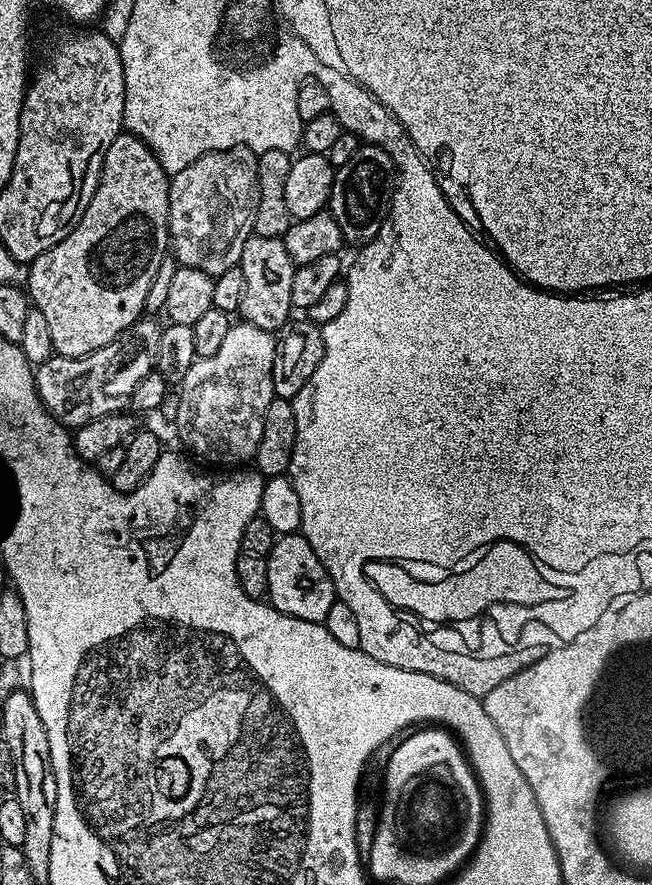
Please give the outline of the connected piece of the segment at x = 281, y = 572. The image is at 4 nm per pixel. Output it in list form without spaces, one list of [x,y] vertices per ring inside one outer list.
[[[302,534],[281,535],[268,555],[268,595],[272,607],[287,616],[302,618],[306,622],[319,624],[327,621],[332,604],[337,603],[336,591],[332,585],[323,560],[314,554],[310,542]]]

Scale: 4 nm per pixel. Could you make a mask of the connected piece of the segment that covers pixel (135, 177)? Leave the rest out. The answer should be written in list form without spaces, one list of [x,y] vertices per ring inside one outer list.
[[[127,130],[121,131],[120,135],[114,138],[114,142],[110,142],[110,150],[106,150],[106,158],[100,171],[100,181],[94,190],[94,198],[90,198],[90,206],[86,206],[86,214],[82,214],[78,226],[74,226],[70,230],[70,234],[66,234],[66,238],[62,238],[62,242],[50,246],[50,250],[38,254],[38,258],[34,258],[30,262],[30,267],[26,272],[26,292],[30,297],[31,303],[38,310],[42,310],[42,315],[46,317],[46,323],[50,325],[50,338],[54,338],[54,346],[56,347],[55,355],[85,356],[90,354],[94,350],[118,340],[121,334],[134,321],[141,319],[143,312],[140,311],[143,310],[144,303],[147,302],[148,295],[152,292],[152,283],[158,280],[158,277],[161,275],[164,261],[170,252],[170,241],[168,238],[168,215],[170,214],[169,179],[169,173],[164,171],[164,167],[160,165],[158,158],[150,150],[150,146],[146,146],[131,132]]]

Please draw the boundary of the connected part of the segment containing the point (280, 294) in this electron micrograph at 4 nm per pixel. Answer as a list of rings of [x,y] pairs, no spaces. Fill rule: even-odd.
[[[255,234],[246,238],[238,267],[246,277],[246,291],[242,294],[242,306],[239,310],[243,323],[253,324],[273,334],[279,333],[289,323],[291,316],[288,315],[293,315],[294,312],[290,290],[297,270],[297,265],[292,263],[290,254],[286,252],[283,239],[279,236],[266,238]]]

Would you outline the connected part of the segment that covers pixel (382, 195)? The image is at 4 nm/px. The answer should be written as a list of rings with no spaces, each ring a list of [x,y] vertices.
[[[364,144],[334,174],[334,186],[328,199],[327,211],[338,222],[345,241],[349,245],[369,244],[382,230],[382,222],[388,216],[388,203],[392,200],[394,169],[390,154],[373,144]]]

